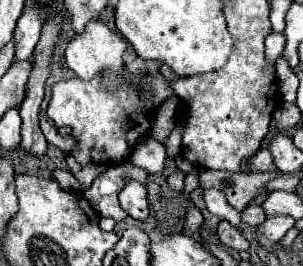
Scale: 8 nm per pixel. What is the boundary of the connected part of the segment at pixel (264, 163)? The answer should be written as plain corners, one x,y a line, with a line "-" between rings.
262,148
256,152
256,156
252,158
250,162
250,168
254,172
276,172
276,166
274,166
274,158
270,154
268,148

